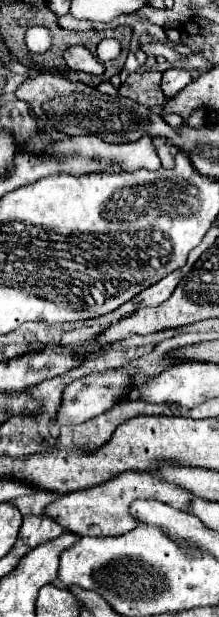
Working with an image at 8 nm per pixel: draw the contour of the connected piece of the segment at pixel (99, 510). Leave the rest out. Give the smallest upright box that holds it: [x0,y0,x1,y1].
[46,471,194,537]

